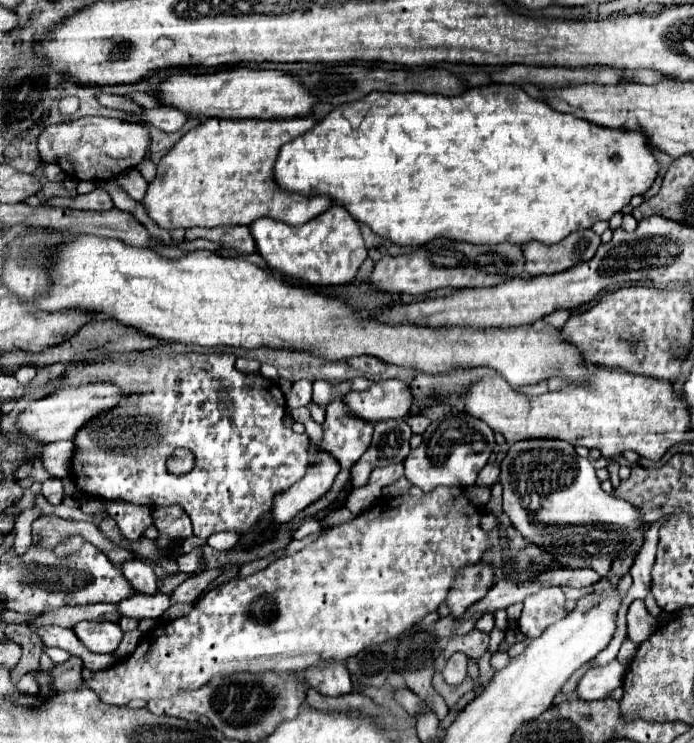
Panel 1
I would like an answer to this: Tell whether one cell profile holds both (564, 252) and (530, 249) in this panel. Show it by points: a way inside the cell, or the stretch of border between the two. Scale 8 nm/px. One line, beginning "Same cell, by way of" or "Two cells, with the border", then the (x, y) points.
Same cell, by way of (547, 256)

